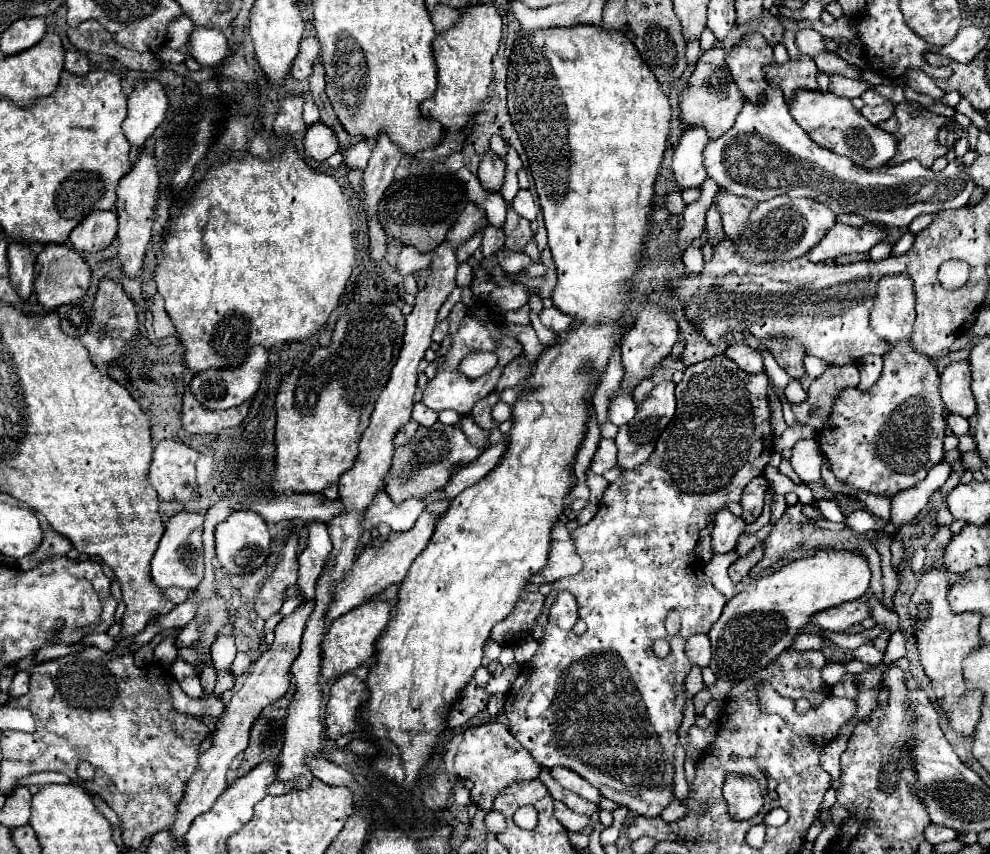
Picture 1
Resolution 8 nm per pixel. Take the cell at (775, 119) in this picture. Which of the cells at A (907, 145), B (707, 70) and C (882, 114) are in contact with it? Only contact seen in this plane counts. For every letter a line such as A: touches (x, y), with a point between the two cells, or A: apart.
A: touches (911, 159)
B: touches (732, 124)
C: apart

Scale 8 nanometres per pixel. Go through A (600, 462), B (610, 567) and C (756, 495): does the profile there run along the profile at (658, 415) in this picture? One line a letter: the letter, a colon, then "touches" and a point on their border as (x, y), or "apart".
A: touches (617, 451)
B: touches (659, 435)
C: apart

